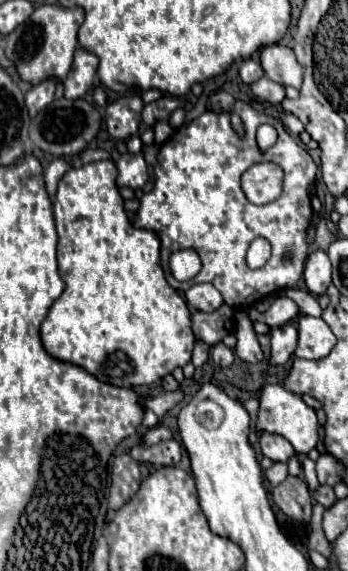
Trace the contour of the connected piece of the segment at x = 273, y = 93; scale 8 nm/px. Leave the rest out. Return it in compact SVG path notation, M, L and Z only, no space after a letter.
M260 77L258 81L254 81L250 85L250 89L252 89L252 93L258 101L264 101L264 103L270 103L270 105L280 105L280 101L286 97L284 87L270 81L268 77Z

